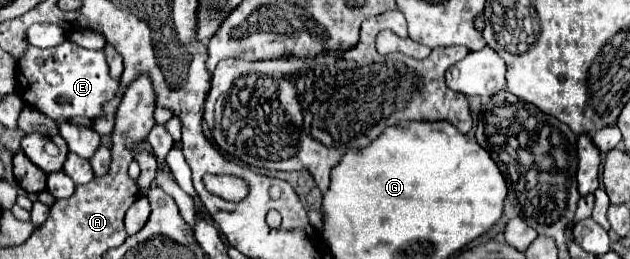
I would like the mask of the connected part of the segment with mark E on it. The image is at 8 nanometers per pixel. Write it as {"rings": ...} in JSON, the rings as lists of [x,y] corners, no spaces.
{"rings":[[[72,41],[52,49],[28,47],[16,67],[16,81],[24,103],[36,105],[36,109],[52,119],[98,119],[104,115],[104,103],[114,99],[120,87],[120,79],[110,75],[104,51],[90,51]]]}

